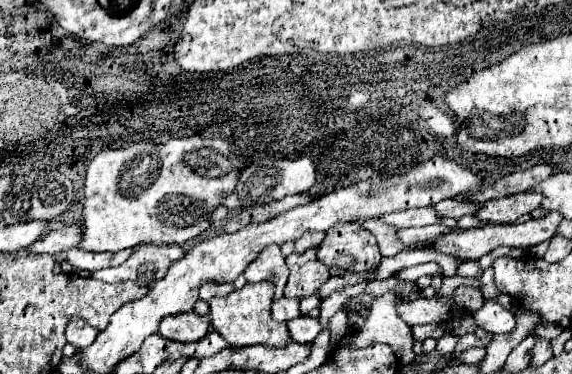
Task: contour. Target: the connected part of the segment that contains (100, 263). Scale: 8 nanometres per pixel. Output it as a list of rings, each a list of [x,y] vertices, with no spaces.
[[[74,248],[70,252],[64,252],[58,256],[58,260],[62,258],[68,258],[74,266],[82,270],[102,270],[111,267],[117,267],[127,260],[133,253],[132,248],[127,248],[118,253],[110,252],[90,252],[90,250],[82,250],[82,248]]]

